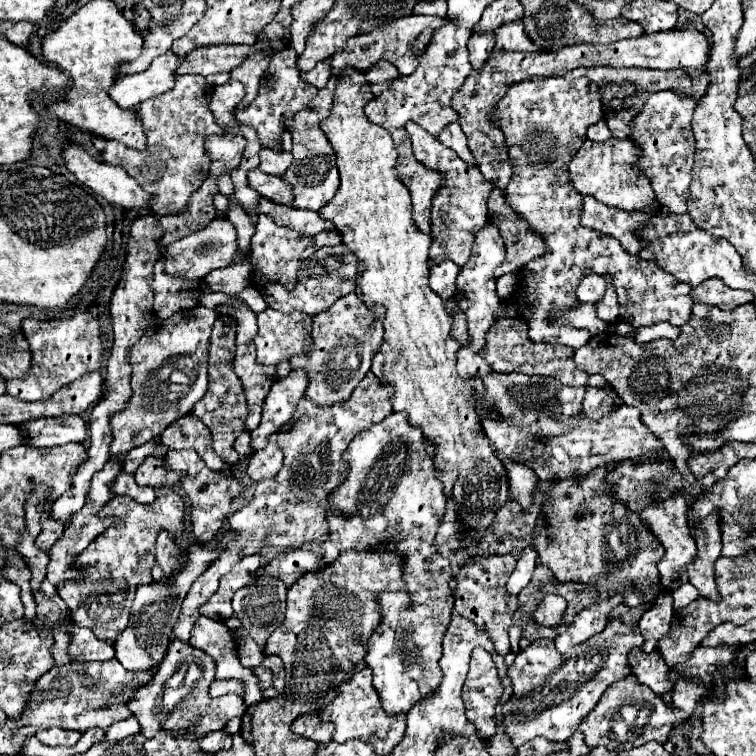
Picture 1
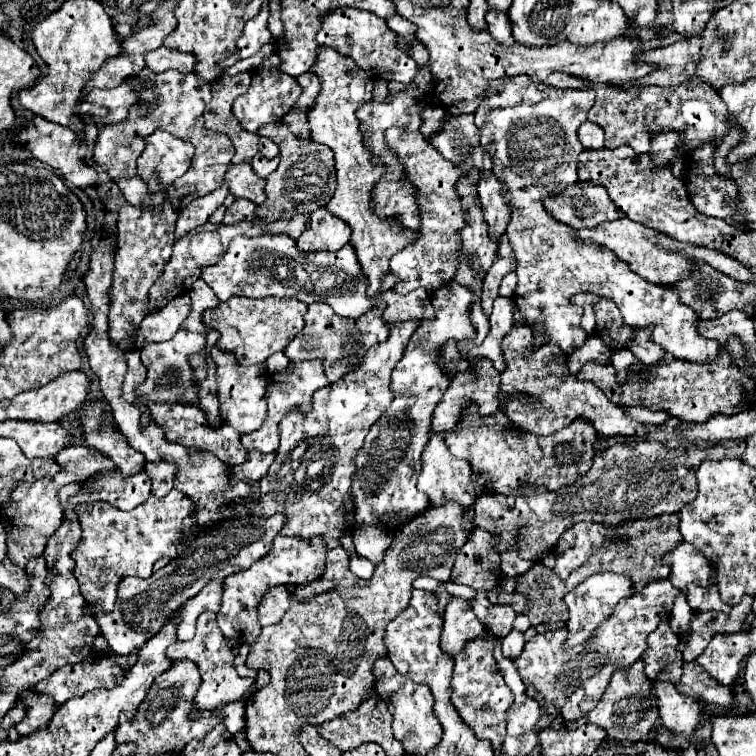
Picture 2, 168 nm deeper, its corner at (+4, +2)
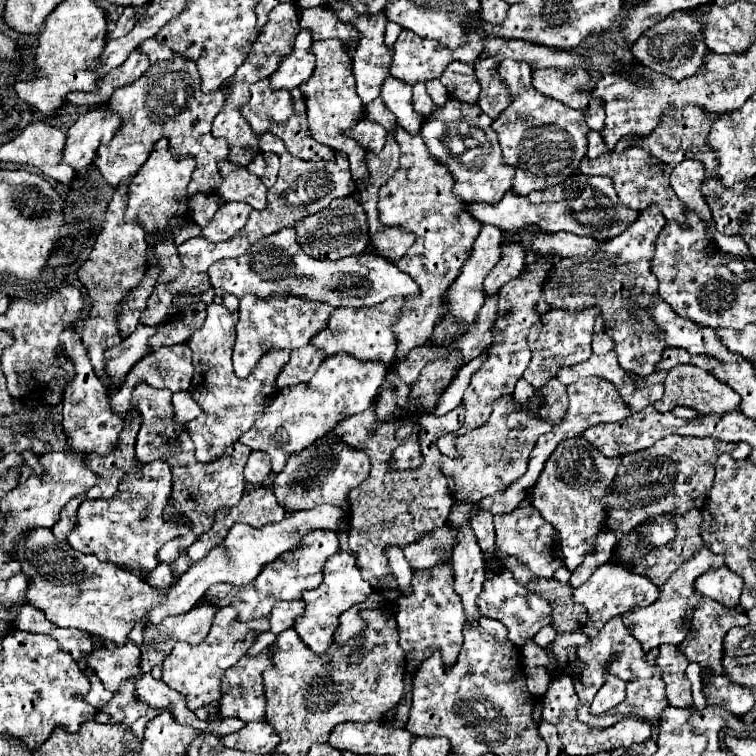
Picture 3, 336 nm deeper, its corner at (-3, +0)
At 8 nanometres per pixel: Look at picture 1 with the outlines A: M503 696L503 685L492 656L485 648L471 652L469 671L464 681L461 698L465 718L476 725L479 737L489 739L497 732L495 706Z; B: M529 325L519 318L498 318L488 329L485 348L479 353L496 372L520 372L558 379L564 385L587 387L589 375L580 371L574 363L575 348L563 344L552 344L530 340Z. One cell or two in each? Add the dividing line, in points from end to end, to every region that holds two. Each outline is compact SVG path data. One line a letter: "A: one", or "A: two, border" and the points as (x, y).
A: one
B: one

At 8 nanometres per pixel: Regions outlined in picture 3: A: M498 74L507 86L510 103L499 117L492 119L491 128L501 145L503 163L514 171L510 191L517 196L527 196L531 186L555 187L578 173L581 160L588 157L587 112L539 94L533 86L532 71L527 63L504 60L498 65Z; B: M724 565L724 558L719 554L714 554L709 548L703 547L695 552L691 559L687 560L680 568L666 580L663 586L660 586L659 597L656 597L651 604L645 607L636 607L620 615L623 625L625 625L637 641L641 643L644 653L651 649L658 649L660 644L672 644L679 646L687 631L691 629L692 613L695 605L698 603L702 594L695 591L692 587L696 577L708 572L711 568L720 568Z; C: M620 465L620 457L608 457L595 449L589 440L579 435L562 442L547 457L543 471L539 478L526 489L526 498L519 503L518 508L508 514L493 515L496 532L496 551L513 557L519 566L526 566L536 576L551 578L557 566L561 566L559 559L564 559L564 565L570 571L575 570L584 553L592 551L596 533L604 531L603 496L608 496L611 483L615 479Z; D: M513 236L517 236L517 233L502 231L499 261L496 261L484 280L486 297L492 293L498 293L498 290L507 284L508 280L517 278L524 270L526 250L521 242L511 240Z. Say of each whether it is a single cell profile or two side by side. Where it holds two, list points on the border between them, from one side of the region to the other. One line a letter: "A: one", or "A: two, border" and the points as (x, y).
A: one
B: one
C: two, border (526, 497), (558, 533), (559, 549), (563, 557)
D: one

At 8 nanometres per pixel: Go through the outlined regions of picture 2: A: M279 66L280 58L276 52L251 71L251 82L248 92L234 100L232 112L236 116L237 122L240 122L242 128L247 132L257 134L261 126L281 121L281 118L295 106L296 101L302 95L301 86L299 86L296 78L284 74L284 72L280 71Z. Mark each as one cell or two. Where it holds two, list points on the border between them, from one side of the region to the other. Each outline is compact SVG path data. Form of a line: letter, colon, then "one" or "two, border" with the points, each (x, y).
A: one

